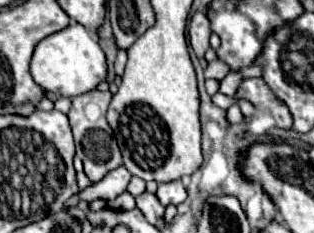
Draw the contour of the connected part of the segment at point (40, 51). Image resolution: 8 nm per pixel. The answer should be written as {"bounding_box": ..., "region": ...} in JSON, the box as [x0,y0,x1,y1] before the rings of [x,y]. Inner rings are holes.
{"bounding_box":[31,21,107,97],"region":[[[73,21],[63,31],[57,31],[45,37],[43,41],[39,41],[31,59],[31,75],[33,75],[33,81],[45,93],[77,97],[87,91],[93,91],[101,81],[105,81],[107,77],[105,53],[101,51],[95,37],[83,25]]]}

